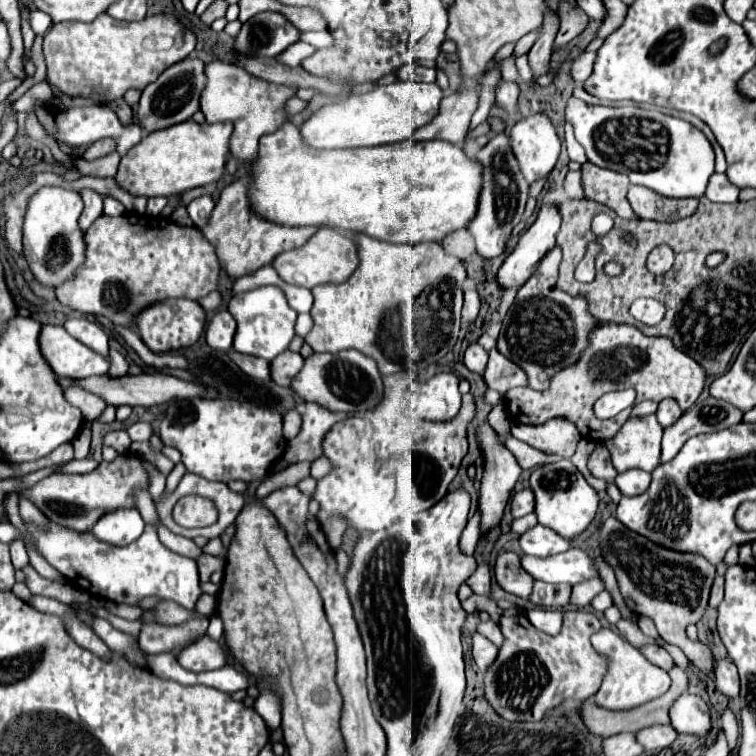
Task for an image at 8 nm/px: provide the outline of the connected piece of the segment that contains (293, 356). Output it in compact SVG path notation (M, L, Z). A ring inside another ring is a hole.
M287 349L281 357L271 361L271 379L281 387L289 387L291 379L301 371L301 367L303 367L303 357Z

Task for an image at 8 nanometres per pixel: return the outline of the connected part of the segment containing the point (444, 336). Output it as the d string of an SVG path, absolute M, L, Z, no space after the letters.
M357 235L359 267L343 283L317 285L313 291L311 319L313 327L305 337L305 343L317 353L337 353L345 349L357 349L377 361L383 375L397 373L401 369L423 371L427 365L443 359L455 345L459 335L461 305L463 305L463 279L465 265L457 257L449 257L439 243L395 245L367 235Z

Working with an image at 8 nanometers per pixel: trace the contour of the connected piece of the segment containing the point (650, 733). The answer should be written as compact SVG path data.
M653 725L637 733L637 741L645 749L663 749L669 747L675 739L677 739L677 731L671 725Z

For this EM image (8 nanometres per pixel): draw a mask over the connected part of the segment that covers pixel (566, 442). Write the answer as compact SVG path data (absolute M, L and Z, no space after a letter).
M549 419L543 425L531 427L531 445L543 453L557 457L573 457L581 435L577 427L567 419Z

